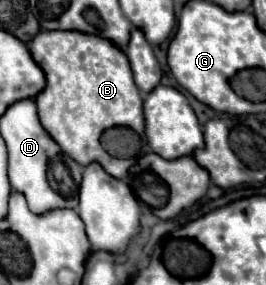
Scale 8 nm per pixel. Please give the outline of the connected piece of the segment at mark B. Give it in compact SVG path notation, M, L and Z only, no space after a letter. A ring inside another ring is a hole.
M41 31L29 41L29 51L47 75L45 89L35 97L45 131L79 165L97 161L109 175L125 177L136 159L111 157L101 147L99 137L107 127L117 125L131 127L133 131L143 129L143 101L133 83L127 55L105 37L77 31Z

